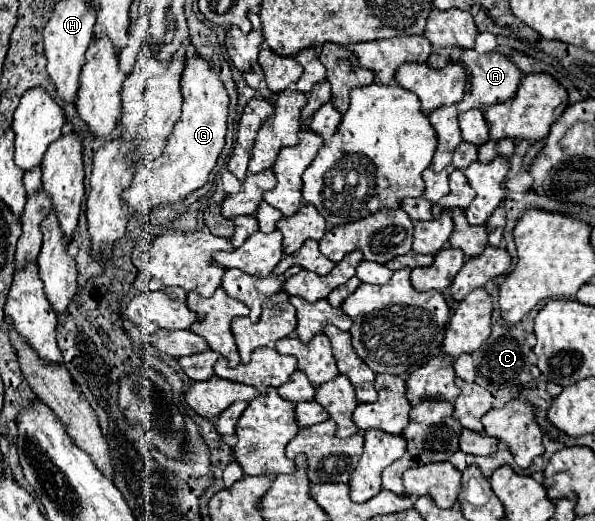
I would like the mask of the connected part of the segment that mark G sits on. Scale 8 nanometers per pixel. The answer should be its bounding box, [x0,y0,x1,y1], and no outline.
[123,55,229,213]

